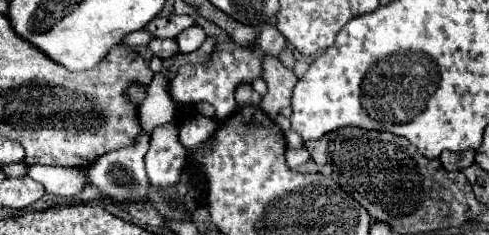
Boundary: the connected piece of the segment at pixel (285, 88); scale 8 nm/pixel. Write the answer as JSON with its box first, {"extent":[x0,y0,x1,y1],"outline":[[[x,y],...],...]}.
{"extent":[259,56,297,120],"outline":[[[265,56],[263,58],[263,76],[261,76],[269,90],[267,94],[263,96],[259,108],[269,114],[271,120],[275,120],[277,112],[285,106],[289,106],[291,102],[291,92],[293,92],[293,86],[297,84],[297,76],[293,74],[293,70],[285,68],[277,58],[273,56]]]}

